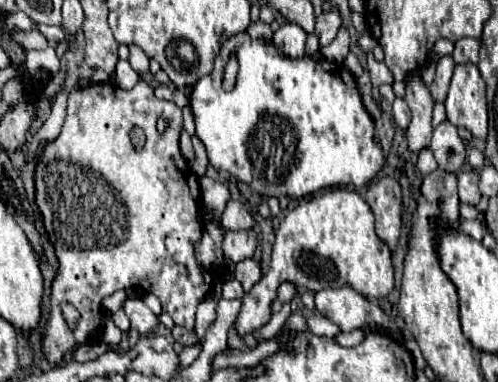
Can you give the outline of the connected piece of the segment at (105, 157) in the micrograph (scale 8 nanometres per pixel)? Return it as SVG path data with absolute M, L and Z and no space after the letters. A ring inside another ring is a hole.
M139 80L131 90L121 90L115 84L93 84L87 90L69 92L67 118L61 134L55 142L45 146L35 170L37 206L45 218L47 234L59 258L59 276L53 282L51 292L51 316L43 336L43 352L51 364L59 364L75 348L75 344L87 344L99 336L103 318L101 300L115 290L137 288L155 294L173 318L173 322L193 332L195 310L199 302L211 294L213 282L223 278L223 272L217 268L213 274L213 270L199 266L199 262L195 260L193 230L195 244L201 240L203 234L203 220L197 208L197 204L201 202L201 194L199 186L193 186L191 192L191 186L187 182L189 166L179 150L181 130L181 108L175 102L155 98L153 88L145 80ZM159 116L169 120L169 128L165 130L165 134L159 134L155 128ZM133 126L139 126L147 136L141 152L133 152L133 144L129 138L129 130ZM63 302L73 304L81 316L75 328L67 328L67 322L63 320Z

